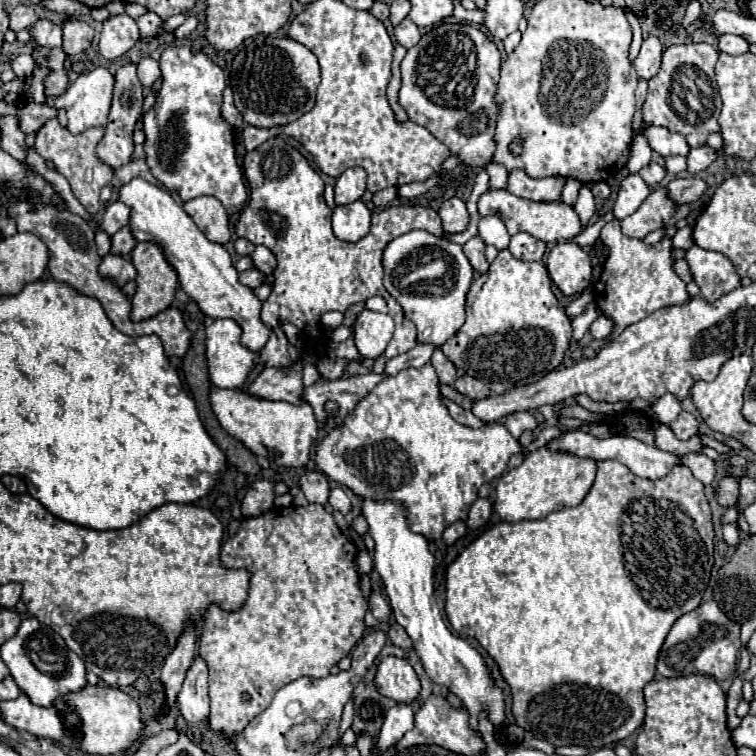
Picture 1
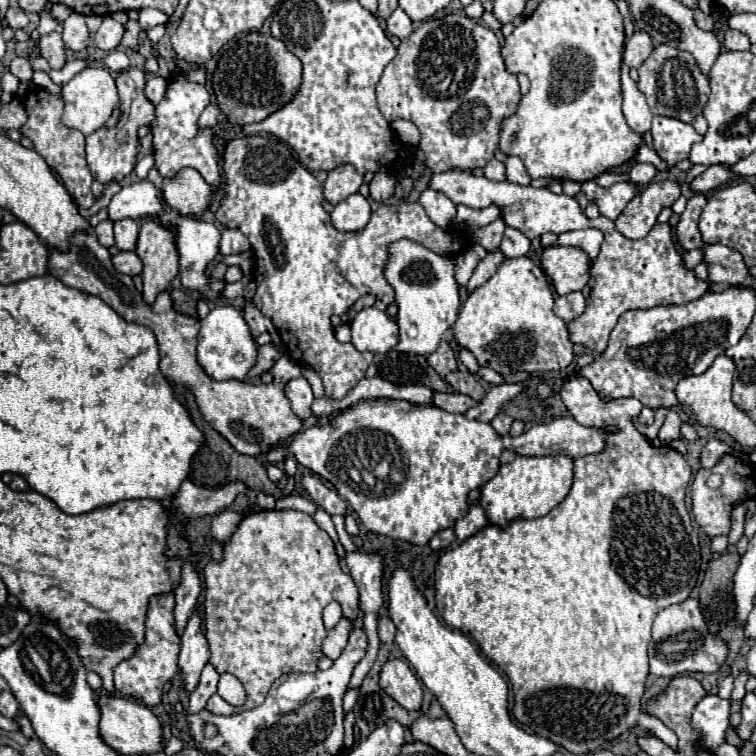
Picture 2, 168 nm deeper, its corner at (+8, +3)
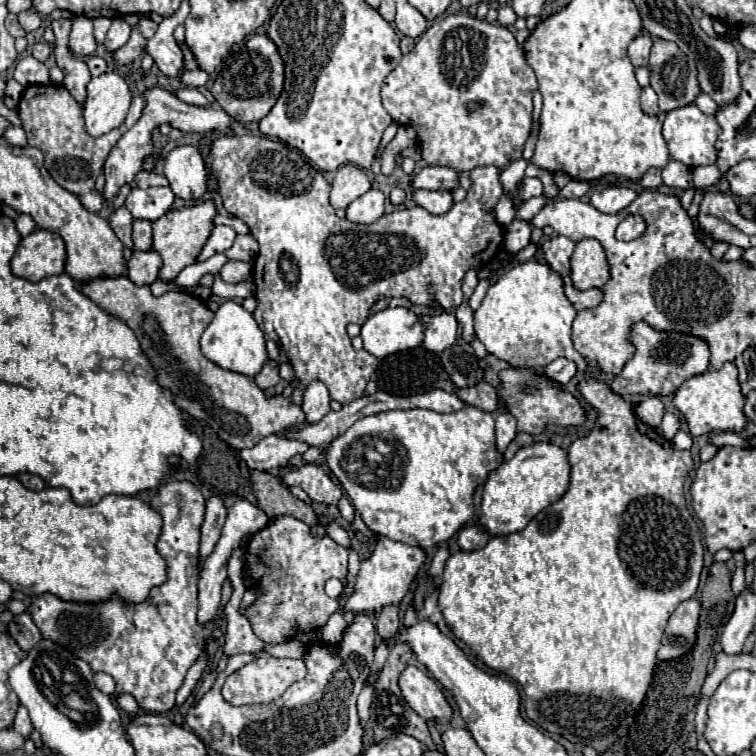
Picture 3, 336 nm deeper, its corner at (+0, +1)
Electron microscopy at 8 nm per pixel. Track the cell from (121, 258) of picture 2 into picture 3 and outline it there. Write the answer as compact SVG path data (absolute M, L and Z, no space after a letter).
M135 250L131 260L127 262L127 270L129 270L127 276L137 286L151 284L157 280L159 268L161 268L161 256L155 250L147 250L147 252Z

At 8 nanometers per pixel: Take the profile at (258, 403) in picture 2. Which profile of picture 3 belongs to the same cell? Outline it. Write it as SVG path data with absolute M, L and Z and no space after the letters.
M125 274L101 276L89 282L79 282L79 290L105 312L121 318L135 332L143 352L157 370L157 382L173 392L175 404L193 418L209 424L217 436L237 450L253 448L269 434L281 434L291 426L301 426L305 414L301 406L283 394L265 396L253 378L217 368L199 350L199 338L205 332L213 312L193 294L165 292L155 298L149 286L135 286Z

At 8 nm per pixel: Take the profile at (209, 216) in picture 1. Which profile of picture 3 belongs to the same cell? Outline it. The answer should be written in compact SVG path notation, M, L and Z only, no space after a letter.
M181 146L167 154L165 176L181 200L199 200L207 192L207 168L195 146Z

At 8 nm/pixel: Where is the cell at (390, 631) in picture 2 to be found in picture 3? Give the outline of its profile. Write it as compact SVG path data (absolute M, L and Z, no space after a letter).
M387 606L383 608L379 614L377 614L377 622L375 622L375 628L377 628L377 634L387 640L387 638L393 638L397 632L399 632L399 614L397 614L397 606Z

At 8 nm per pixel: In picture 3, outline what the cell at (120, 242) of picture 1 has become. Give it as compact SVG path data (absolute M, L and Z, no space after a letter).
M135 220L133 222L133 244L135 250L149 250L151 240L151 222L149 220Z

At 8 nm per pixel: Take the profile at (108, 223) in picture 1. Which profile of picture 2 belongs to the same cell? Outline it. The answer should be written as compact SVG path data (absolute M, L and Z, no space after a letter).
M139 180L131 186L121 188L121 192L117 192L109 204L111 222L117 222L121 218L145 220L163 212L165 212L163 192L149 180Z

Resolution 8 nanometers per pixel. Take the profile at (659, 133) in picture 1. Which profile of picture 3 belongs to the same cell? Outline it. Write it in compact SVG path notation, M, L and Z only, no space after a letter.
M695 104L667 112L665 120L663 120L663 138L667 142L669 156L673 160L683 162L689 168L703 166L703 164L715 164L715 160L717 160L715 140L717 140L719 132L721 132L721 128L719 128L715 116L705 116Z

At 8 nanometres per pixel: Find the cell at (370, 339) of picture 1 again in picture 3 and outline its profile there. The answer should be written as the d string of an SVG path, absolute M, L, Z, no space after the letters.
M385 308L369 316L361 326L363 348L377 358L417 348L421 344L421 336L423 328L419 318L407 308Z

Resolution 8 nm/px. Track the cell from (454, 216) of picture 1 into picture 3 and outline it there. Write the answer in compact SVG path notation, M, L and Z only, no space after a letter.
M415 190L413 200L429 210L431 214L447 214L453 208L453 196L449 192L433 192L433 190Z

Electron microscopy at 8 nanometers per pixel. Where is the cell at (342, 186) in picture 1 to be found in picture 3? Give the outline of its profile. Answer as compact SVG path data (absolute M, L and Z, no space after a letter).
M345 164L335 172L331 186L331 206L347 208L355 198L363 196L371 188L371 178L363 168Z

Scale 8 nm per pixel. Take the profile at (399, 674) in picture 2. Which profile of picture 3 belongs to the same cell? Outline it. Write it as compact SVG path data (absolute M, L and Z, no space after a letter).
M407 666L399 676L399 688L405 702L425 720L447 722L451 718L451 706L447 704L441 688L433 678L421 672L417 666Z

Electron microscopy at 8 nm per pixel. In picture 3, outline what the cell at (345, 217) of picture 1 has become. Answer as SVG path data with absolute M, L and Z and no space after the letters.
M371 188L347 206L347 220L355 224L373 224L383 216L385 196L381 190Z

